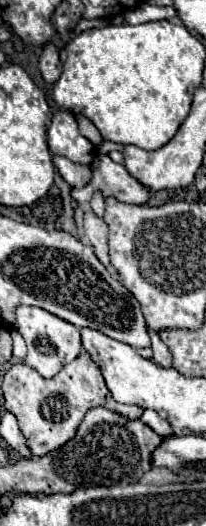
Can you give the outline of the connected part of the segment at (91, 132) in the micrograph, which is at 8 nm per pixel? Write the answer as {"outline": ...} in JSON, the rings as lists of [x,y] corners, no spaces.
{"outline":[[[77,118],[77,122],[79,122],[79,132],[81,132],[81,136],[85,136],[93,146],[101,146],[101,142],[103,142],[103,138],[101,138],[101,134],[99,134],[99,130],[87,120],[87,118]]]}

